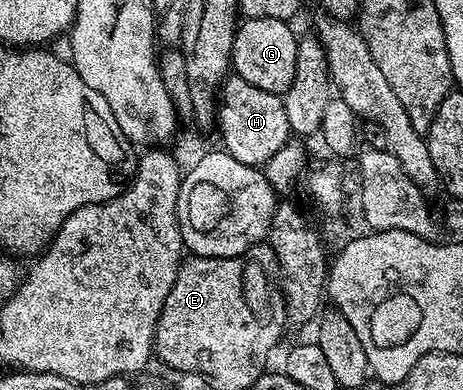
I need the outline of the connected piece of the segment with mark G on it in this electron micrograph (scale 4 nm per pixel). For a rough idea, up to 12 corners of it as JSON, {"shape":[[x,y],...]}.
{"shape":[[287,21],[239,22],[235,76],[283,94],[298,33]]}

